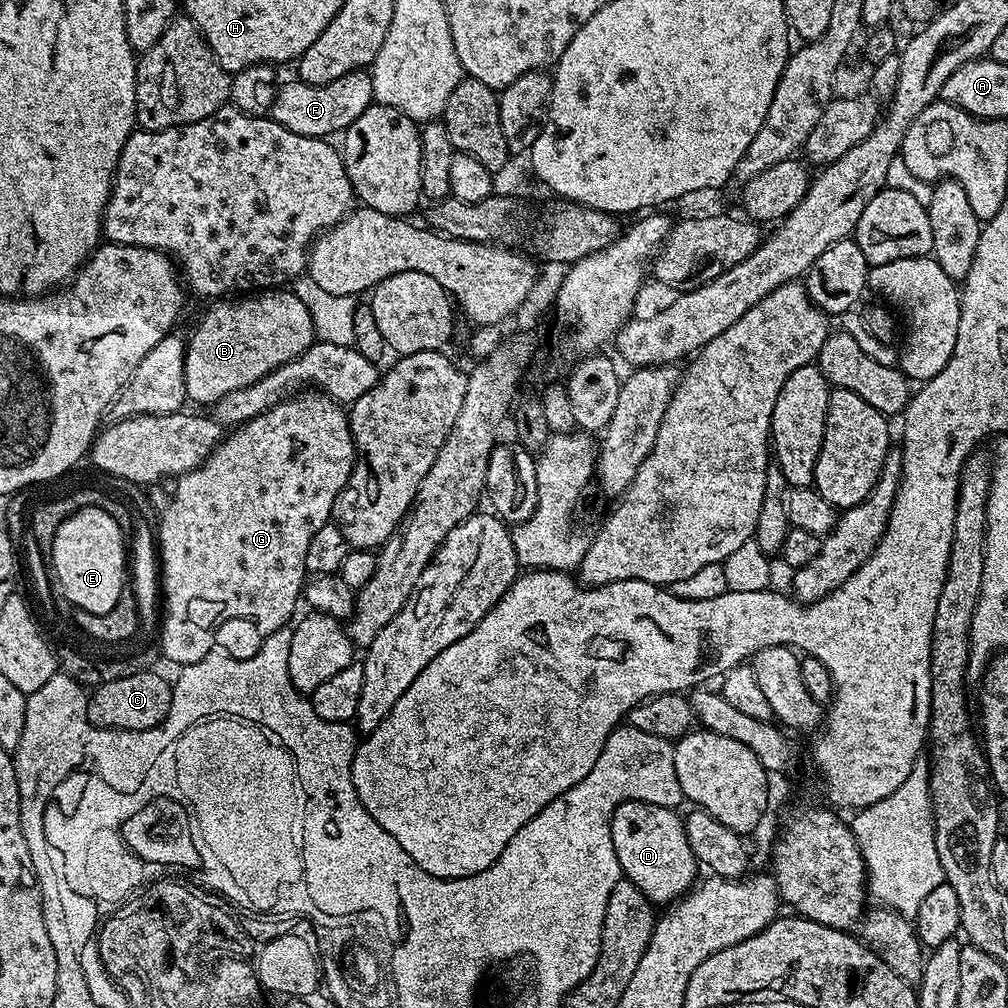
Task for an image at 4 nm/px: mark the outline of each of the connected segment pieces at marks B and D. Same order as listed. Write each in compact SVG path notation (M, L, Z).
M264 290L259 294L244 294L239 298L220 298L204 312L196 329L186 340L184 349L184 385L186 397L196 404L214 406L226 394L242 390L278 366L298 358L317 339L314 322L308 310L290 290Z
M637 800L622 802L612 815L612 845L623 879L634 882L653 906L671 905L697 883L696 856L686 842L679 811Z

